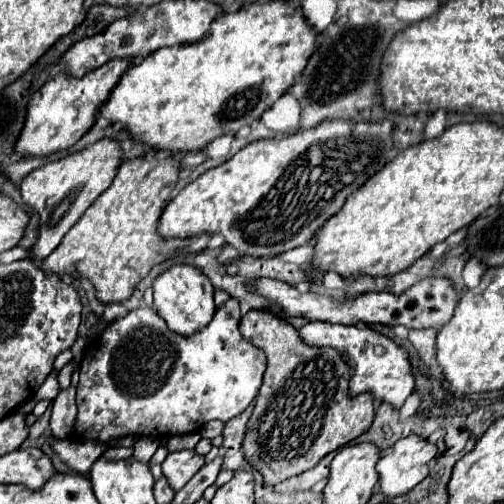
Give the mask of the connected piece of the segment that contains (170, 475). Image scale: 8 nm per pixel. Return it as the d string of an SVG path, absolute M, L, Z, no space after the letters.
M175 451L169 453L167 459L161 463L163 475L171 483L173 491L183 489L183 485L205 465L205 459L195 451Z

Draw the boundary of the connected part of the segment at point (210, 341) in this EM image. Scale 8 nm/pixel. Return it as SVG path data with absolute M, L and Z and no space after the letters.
M229 299L223 307L219 307L213 315L213 321L199 333L191 335L191 337L181 337L177 333L171 333L165 325L165 321L155 313L155 309L149 309L149 307L137 307L133 309L127 317L123 319L117 319L113 321L85 351L85 357L81 361L81 381L77 385L77 403L79 403L79 413L77 413L77 419L75 419L75 437L77 439L83 439L83 441L97 441L97 443L115 443L115 441L121 441L125 439L127 435L131 437L153 437L153 439L159 439L159 437L169 437L169 435L183 435L183 433L195 433L195 431L201 431L205 423L213 421L213 419L219 419L223 423L227 423L229 419L237 417L239 413L243 413L249 403L255 399L259 387L261 387L261 379L263 379L263 373L265 373L265 353L257 347L253 347L251 343L247 343L241 333L239 333L239 319L241 319L241 313L239 313L239 303L235 299Z

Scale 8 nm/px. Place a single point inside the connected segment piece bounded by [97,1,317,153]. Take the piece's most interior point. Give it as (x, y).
(179, 99)

